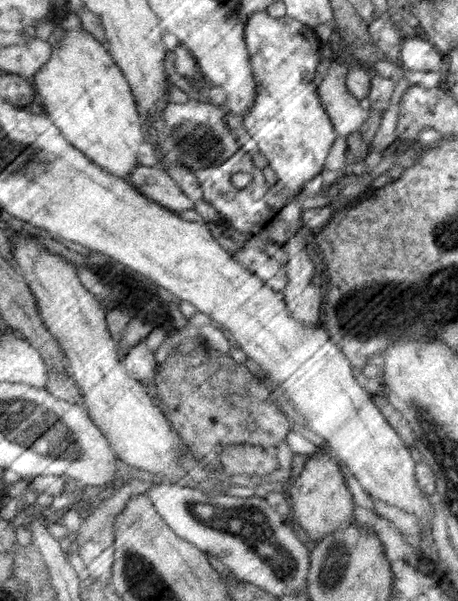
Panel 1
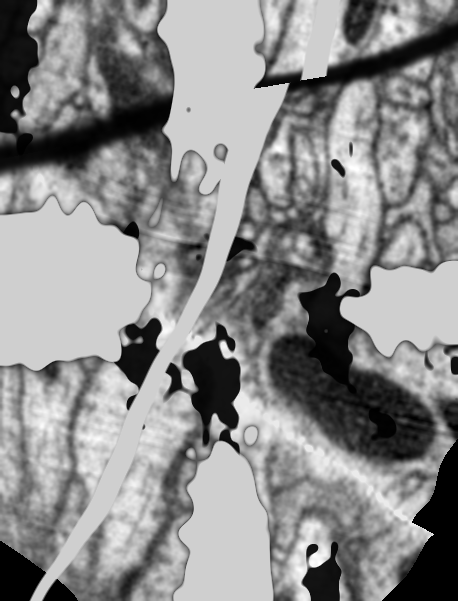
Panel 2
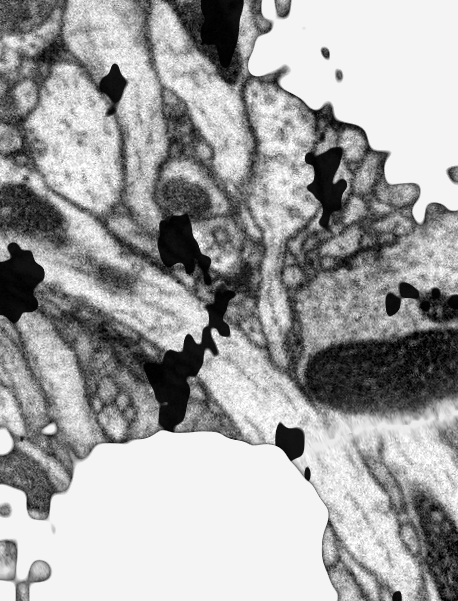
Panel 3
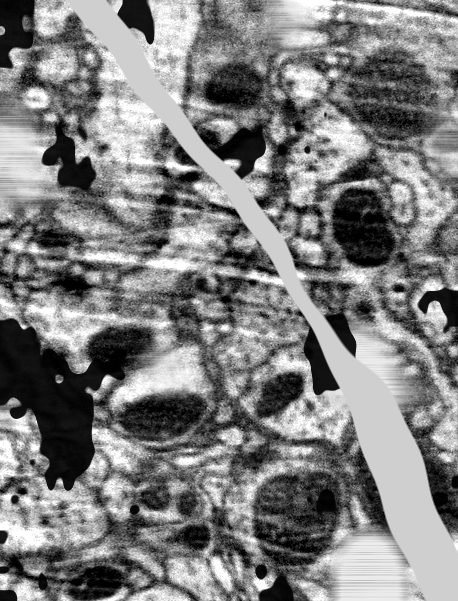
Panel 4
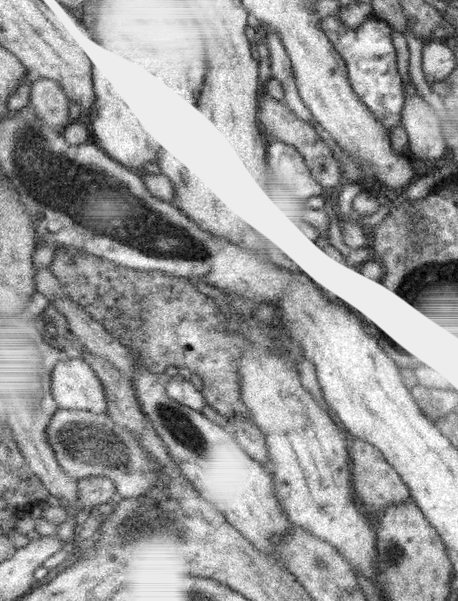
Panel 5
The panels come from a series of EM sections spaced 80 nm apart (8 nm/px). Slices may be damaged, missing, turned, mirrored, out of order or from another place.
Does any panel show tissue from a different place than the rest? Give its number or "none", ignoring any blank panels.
4

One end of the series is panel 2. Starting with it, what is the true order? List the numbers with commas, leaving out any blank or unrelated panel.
2, 5, 3, 1

